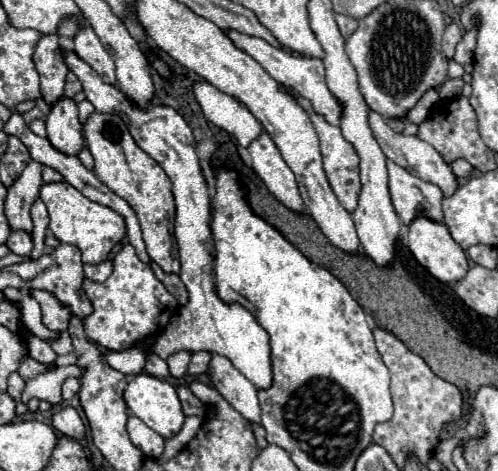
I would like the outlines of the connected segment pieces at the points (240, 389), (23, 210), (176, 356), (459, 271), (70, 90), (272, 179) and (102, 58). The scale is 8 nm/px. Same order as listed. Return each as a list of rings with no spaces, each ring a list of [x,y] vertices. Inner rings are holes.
[[[214,355],[208,363],[208,379],[210,385],[228,399],[228,403],[248,421],[260,421],[260,407],[256,397],[256,387],[232,365],[230,359],[222,355]]]
[[[30,161],[26,169],[18,175],[18,179],[8,187],[4,211],[12,229],[24,229],[32,233],[30,207],[38,197],[40,187],[42,187],[42,165]]]
[[[176,351],[176,353],[172,353],[168,359],[166,359],[166,363],[168,363],[168,369],[170,369],[170,375],[172,377],[184,377],[186,375],[186,367],[188,367],[188,363],[190,363],[190,351]]]
[[[418,207],[416,217],[412,219],[412,223],[408,225],[408,247],[412,251],[412,255],[418,259],[418,263],[422,267],[426,267],[438,281],[448,283],[448,281],[458,281],[466,275],[470,263],[468,263],[468,255],[466,251],[452,239],[446,223],[438,223],[426,217],[424,209]]]
[[[68,71],[68,77],[66,77],[66,89],[64,89],[64,95],[66,97],[74,97],[78,91],[82,91],[82,85],[80,85],[80,81],[78,81],[78,77],[72,73],[72,71]]]
[[[262,133],[248,145],[248,153],[252,157],[252,169],[264,181],[268,191],[284,203],[292,211],[302,211],[302,199],[298,193],[298,185],[294,173],[284,163],[278,147],[270,139],[268,133]]]
[[[80,27],[78,33],[74,35],[74,53],[84,59],[106,83],[114,85],[116,75],[114,75],[114,61],[108,55],[108,51],[102,47],[100,39],[92,31],[92,27]]]

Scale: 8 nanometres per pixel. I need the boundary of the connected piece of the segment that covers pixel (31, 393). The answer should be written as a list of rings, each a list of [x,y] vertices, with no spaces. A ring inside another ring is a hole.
[[[68,365],[68,367],[56,367],[54,371],[46,371],[34,379],[30,379],[26,383],[26,389],[22,393],[22,401],[28,403],[30,397],[38,397],[38,399],[44,399],[48,401],[50,405],[60,405],[64,403],[62,399],[62,393],[60,393],[60,387],[64,383],[66,377],[82,377],[85,372],[85,368],[80,365]]]

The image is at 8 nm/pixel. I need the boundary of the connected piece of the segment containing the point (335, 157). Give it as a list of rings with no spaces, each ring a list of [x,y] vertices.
[[[310,113],[314,129],[320,137],[320,149],[324,159],[324,171],[332,191],[346,211],[354,211],[358,205],[360,179],[358,179],[358,155],[352,145],[342,137],[340,127],[328,125],[320,115]]]

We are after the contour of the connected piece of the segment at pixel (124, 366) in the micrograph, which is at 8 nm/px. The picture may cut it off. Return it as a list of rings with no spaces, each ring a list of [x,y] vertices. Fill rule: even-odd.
[[[132,347],[132,349],[126,349],[126,351],[110,351],[106,355],[106,361],[112,369],[124,373],[124,375],[134,375],[134,373],[140,373],[144,369],[144,353],[140,347]]]

